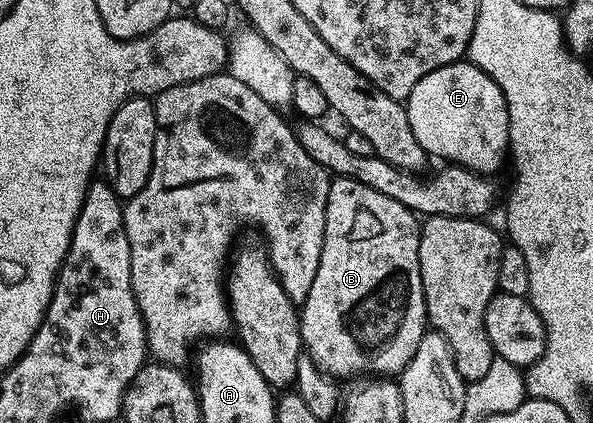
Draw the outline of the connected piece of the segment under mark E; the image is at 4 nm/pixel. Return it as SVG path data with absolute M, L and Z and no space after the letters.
M469 60L442 63L425 73L412 87L404 104L408 123L412 123L412 132L415 133L419 143L426 148L427 154L439 153L440 156L447 157L447 162L457 163L459 166L475 171L498 169L505 161L507 164L510 137L505 95L501 87L485 71L470 64Z

